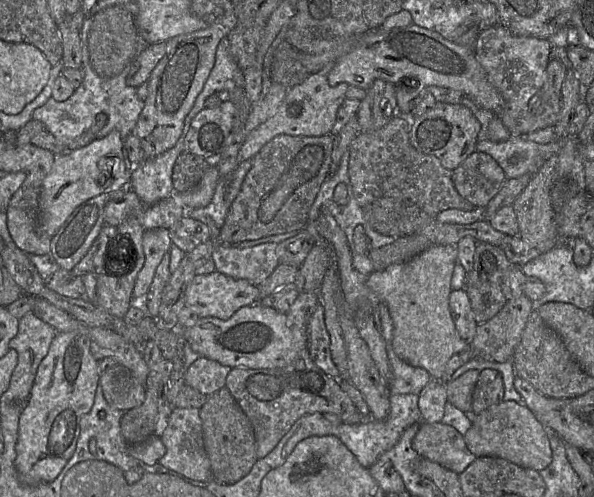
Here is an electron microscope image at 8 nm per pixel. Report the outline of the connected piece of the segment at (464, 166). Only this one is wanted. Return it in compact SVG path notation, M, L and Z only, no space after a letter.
M472 153L452 173L458 193L475 207L487 207L507 180L503 169L489 155Z

